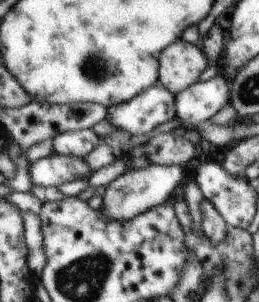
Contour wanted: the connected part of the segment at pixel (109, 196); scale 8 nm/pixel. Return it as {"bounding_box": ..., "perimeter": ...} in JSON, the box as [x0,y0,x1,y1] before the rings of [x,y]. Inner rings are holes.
{"bounding_box":[102,164,188,221],"perimeter":[[[152,164],[145,169],[130,170],[120,175],[110,186],[104,197],[102,209],[106,216],[115,221],[131,221],[153,208],[173,201],[176,188],[188,180],[188,173],[183,166]]]}

